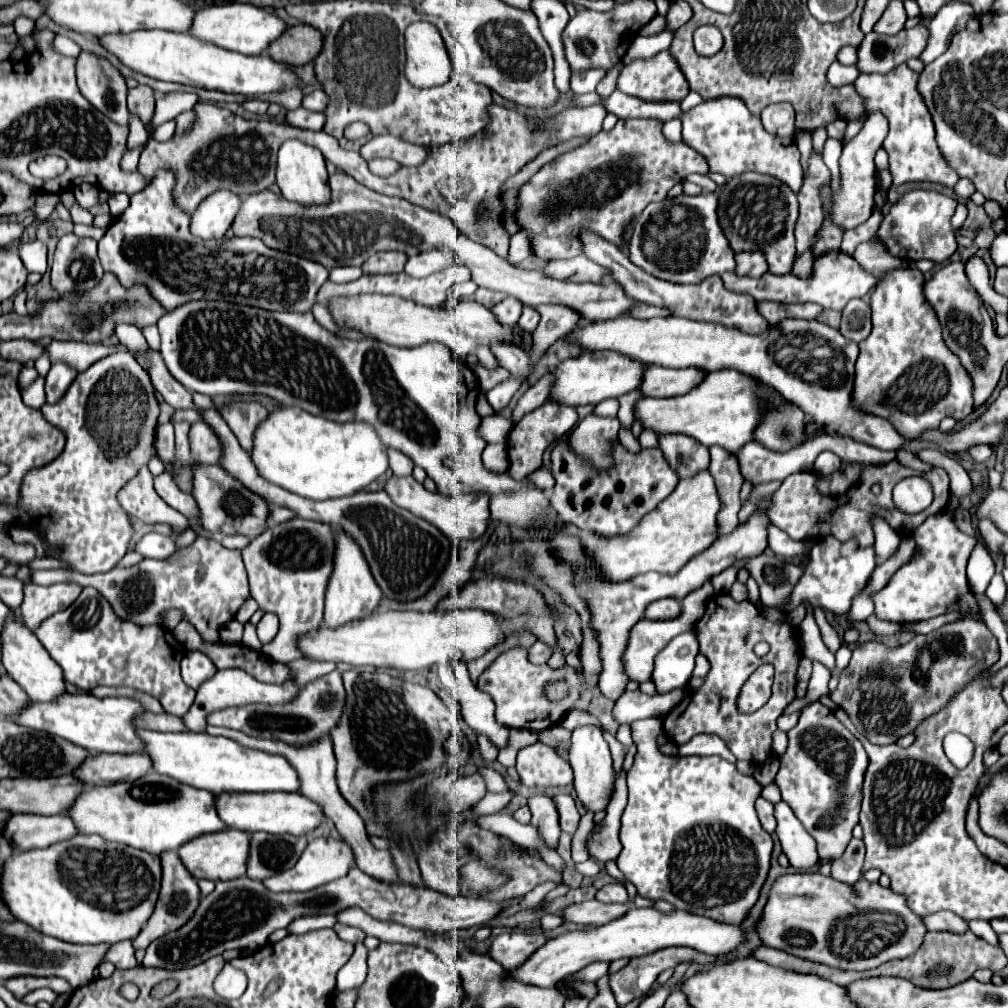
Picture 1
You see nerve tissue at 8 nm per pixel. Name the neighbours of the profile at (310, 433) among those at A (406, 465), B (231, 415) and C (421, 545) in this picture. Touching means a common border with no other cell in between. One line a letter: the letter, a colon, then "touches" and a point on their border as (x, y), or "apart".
A: touches (387, 458)
B: touches (255, 432)
C: touches (294, 492)

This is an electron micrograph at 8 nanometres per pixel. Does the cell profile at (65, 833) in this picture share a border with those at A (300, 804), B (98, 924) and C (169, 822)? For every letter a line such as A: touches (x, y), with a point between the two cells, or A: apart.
A: apart
B: touches (48, 846)
C: touches (74, 823)

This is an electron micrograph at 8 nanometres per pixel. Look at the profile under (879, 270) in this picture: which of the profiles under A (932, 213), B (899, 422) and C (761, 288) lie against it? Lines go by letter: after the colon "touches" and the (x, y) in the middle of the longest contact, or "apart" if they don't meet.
A: touches (888, 252)
B: touches (894, 271)
C: touches (863, 269)

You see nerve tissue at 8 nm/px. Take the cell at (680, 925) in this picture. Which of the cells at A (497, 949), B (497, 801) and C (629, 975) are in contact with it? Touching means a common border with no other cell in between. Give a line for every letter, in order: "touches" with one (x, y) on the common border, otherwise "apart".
A: touches (527, 957)
B: apart
C: touches (677, 946)

